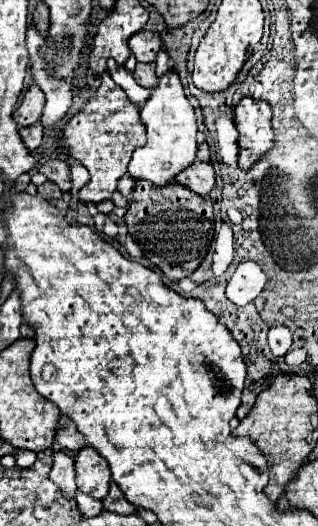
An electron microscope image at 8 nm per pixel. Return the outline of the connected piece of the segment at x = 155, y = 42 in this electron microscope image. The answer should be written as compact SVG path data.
M139 31L129 39L129 49L137 57L137 61L143 61L143 63L155 61L155 55L161 47L163 47L161 37L153 31Z

